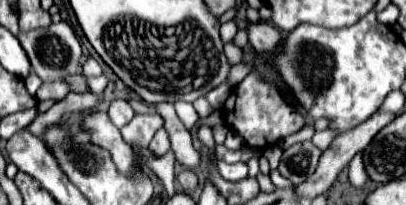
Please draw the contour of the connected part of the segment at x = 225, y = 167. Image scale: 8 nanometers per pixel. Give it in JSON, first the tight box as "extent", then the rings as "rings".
{"extent":[218,161,248,181],"rings":[[[218,161],[218,173],[228,179],[228,181],[240,181],[248,175],[248,165],[246,163],[224,163],[224,161]]]}

